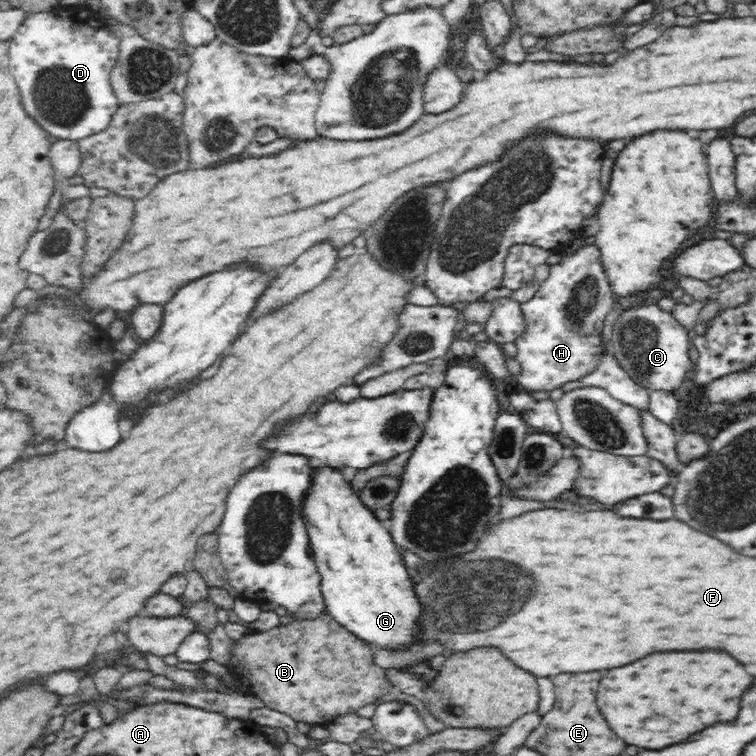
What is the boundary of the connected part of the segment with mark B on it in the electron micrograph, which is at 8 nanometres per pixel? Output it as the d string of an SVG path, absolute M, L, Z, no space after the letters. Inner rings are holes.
M326 612L317 616L298 618L288 624L279 624L264 632L250 631L235 641L234 656L226 667L239 689L262 701L264 706L288 714L296 722L324 724L328 722L330 716L336 718L356 713L362 706L374 704L378 698L386 694L404 696L404 692L391 683L388 670L377 663L375 654L368 645L342 628ZM360 688L362 688L362 706L346 706L352 704L350 700L354 700L354 692L358 692L360 696Z

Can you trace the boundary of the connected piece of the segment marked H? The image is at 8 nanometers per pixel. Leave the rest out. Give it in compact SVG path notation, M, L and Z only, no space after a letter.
M595 242L580 246L571 255L562 255L560 262L549 267L549 277L541 282L534 297L523 304L529 325L515 342L516 360L524 370L517 379L524 389L531 391L550 392L590 374L604 350L599 347L604 320L618 306Z

